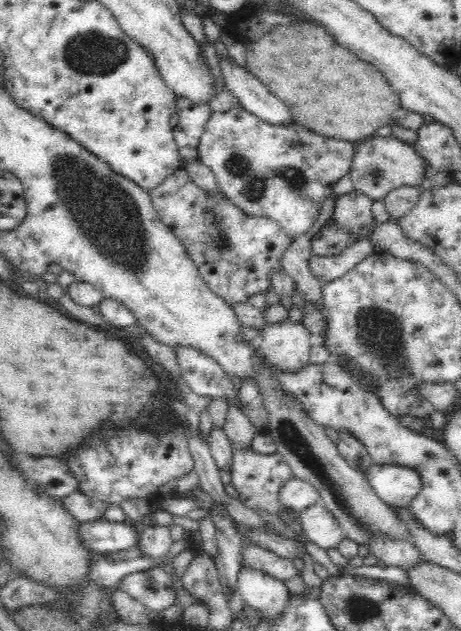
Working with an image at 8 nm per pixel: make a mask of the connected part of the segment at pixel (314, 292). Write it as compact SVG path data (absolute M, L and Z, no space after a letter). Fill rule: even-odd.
M349 172L342 176L334 185L333 192L324 202L323 207L319 213L318 219L311 230L305 234L298 236L293 240L290 248L284 252L280 265L298 288L300 294L303 294L306 301L310 301L321 310L322 300L322 282L318 280L309 268L309 259L313 256L311 254L311 240L326 222L334 214L334 204L336 204L336 197L342 194L349 194L354 185L352 184Z

